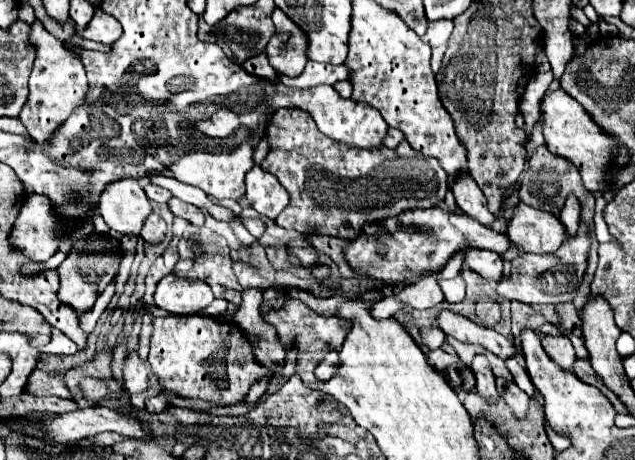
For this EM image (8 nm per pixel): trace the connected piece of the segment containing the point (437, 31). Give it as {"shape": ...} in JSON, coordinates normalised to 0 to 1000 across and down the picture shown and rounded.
{"shape":[[[691,41],[691,46],[676,50],[672,72],[663,80],[682,107],[682,124],[679,124],[682,159],[691,154],[691,141],[694,141],[694,128],[704,107],[710,72],[713,72],[713,41]]]}

